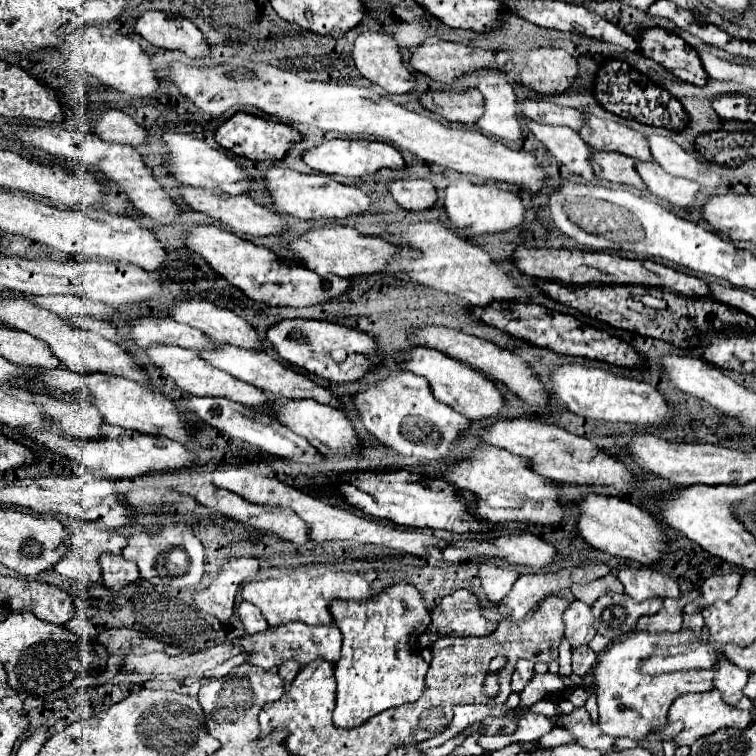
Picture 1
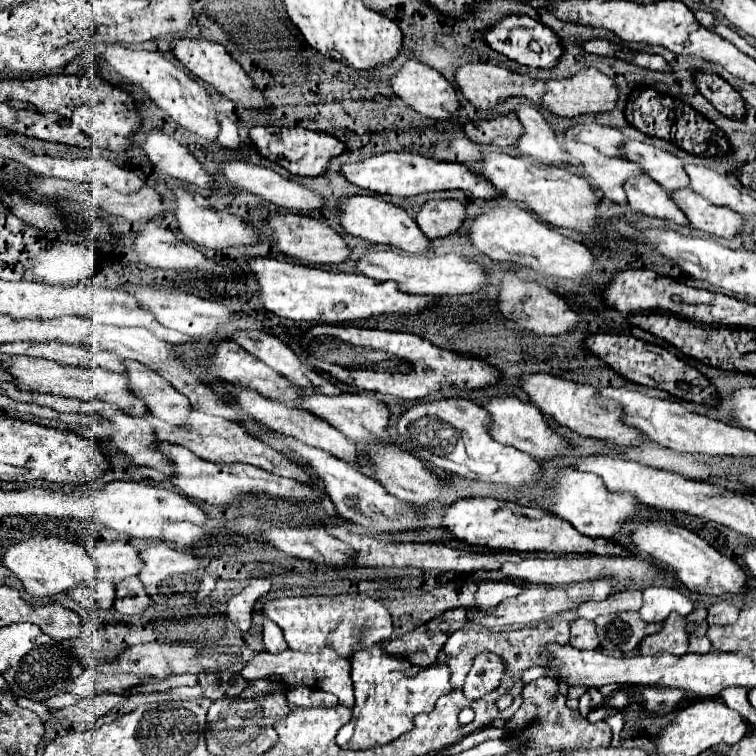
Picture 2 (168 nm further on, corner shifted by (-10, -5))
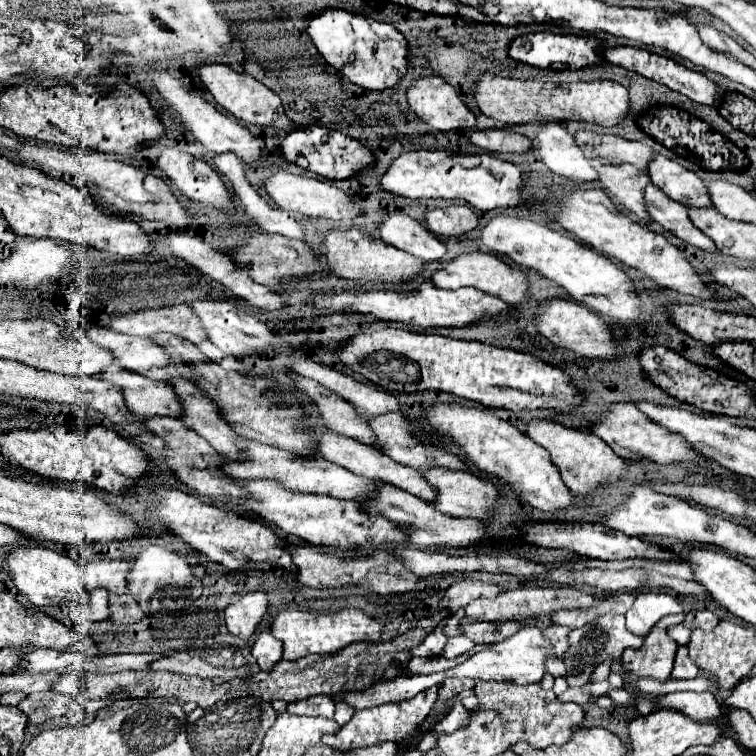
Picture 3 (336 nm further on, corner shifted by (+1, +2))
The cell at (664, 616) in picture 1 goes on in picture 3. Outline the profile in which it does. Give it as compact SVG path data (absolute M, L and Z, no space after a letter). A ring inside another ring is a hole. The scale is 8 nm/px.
M660 621L646 635L644 645L640 649L626 649L622 653L624 669L628 669L634 677L648 675L664 681L672 673L676 649L678 643L672 637L668 637L666 623Z

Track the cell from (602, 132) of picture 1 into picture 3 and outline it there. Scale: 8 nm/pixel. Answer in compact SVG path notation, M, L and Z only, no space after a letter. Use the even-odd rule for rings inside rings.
M654 155L648 161L648 175L656 187L660 187L670 199L682 205L688 205L688 207L712 205L708 201L704 181L696 173L678 165L674 159L668 159L664 155Z

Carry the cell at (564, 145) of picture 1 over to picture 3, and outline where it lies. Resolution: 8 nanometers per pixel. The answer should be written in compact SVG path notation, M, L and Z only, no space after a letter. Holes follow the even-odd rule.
M596 163L594 167L598 171L598 181L612 199L616 199L628 211L636 213L640 219L650 219L642 199L644 185L650 183L650 177L644 171L630 163Z

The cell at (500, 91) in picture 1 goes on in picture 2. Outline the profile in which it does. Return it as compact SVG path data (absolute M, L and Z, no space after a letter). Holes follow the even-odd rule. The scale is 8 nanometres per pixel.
M521 104L517 116L525 128L525 134L517 140L515 150L525 156L535 156L535 160L551 166L581 166L579 160L571 158L567 150L557 140L555 130L545 120L541 110L533 108L531 104Z

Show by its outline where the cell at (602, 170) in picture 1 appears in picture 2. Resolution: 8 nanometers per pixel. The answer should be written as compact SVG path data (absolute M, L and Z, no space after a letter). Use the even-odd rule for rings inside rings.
M647 174L633 176L625 184L625 192L629 198L629 206L635 212L651 216L651 218L669 220L669 222L679 224L679 226L689 226L687 216L671 200L667 190L663 186L655 184L655 180L651 180Z

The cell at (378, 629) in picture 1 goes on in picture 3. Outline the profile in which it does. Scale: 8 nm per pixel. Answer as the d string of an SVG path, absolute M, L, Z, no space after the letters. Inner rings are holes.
M418 693L416 697L386 703L386 705L376 705L370 709L356 709L352 721L348 721L336 735L324 735L322 741L334 749L354 749L354 747L370 747L382 741L408 741L420 727L420 723L428 717L432 711L432 705L426 705L426 693Z

